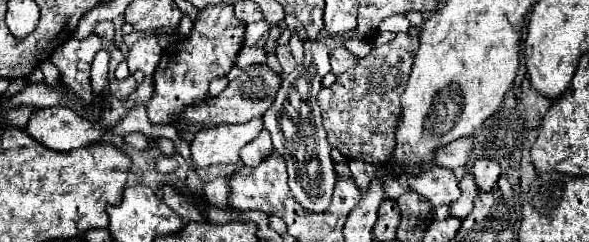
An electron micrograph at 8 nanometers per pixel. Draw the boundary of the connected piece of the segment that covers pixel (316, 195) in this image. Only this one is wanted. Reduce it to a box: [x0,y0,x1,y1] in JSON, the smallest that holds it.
[263,41,337,213]

